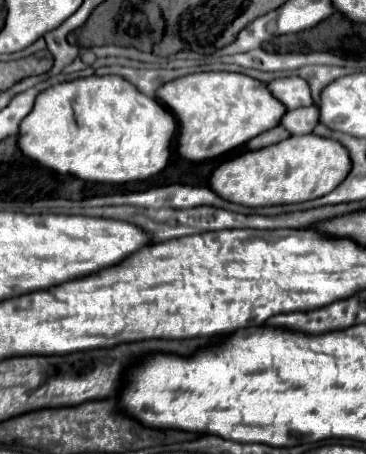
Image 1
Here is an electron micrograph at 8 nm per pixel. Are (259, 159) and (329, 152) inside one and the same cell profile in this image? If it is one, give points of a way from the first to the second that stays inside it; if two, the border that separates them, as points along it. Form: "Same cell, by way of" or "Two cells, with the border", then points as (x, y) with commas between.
Same cell, by way of (281, 153), (328, 149)

